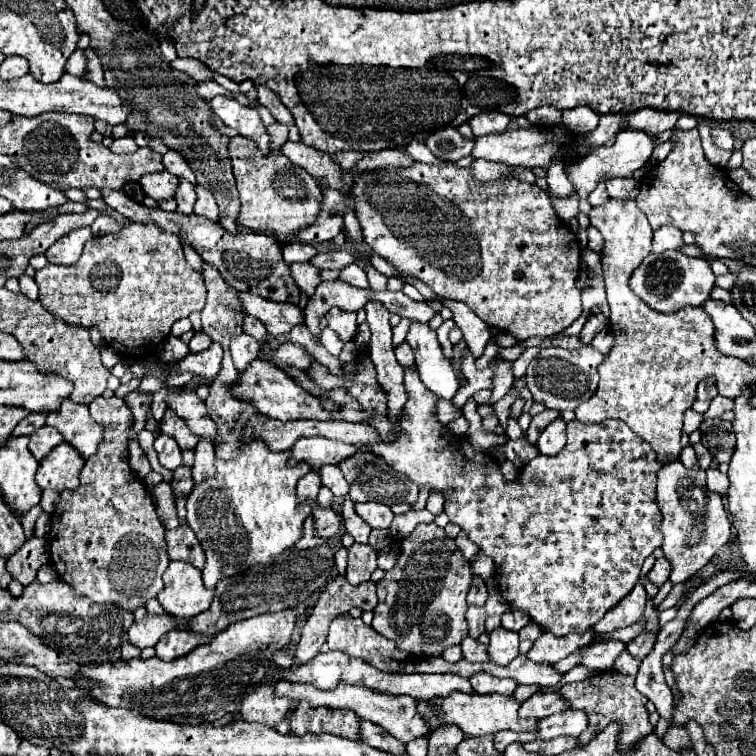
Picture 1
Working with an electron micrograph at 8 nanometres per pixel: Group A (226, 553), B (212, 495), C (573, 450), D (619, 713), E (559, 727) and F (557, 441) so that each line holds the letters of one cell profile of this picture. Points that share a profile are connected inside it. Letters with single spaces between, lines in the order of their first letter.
A B
C
D
E
F

